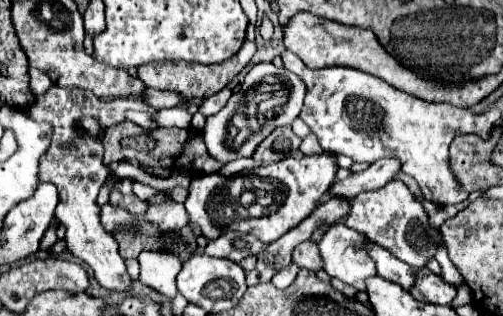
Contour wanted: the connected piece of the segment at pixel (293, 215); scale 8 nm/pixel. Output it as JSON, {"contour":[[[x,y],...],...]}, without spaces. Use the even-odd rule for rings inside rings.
{"contour":[[[322,153],[322,155],[304,155],[300,159],[294,157],[286,157],[278,163],[270,163],[266,169],[262,169],[264,177],[276,179],[280,185],[280,207],[274,213],[266,213],[258,219],[246,219],[246,221],[236,221],[230,225],[230,229],[236,231],[244,231],[244,233],[252,233],[258,239],[262,239],[264,243],[272,243],[278,237],[282,237],[284,233],[288,233],[292,227],[296,227],[302,219],[306,219],[314,207],[316,201],[330,189],[330,185],[334,183],[338,165],[336,165],[336,157],[330,153]]]}

